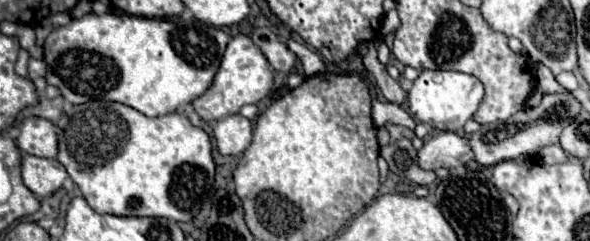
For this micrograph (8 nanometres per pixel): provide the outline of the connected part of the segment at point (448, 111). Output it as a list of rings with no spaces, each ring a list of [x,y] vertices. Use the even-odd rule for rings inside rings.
[[[423,71],[409,91],[411,115],[439,131],[459,131],[483,101],[483,85],[477,77],[459,71]]]

